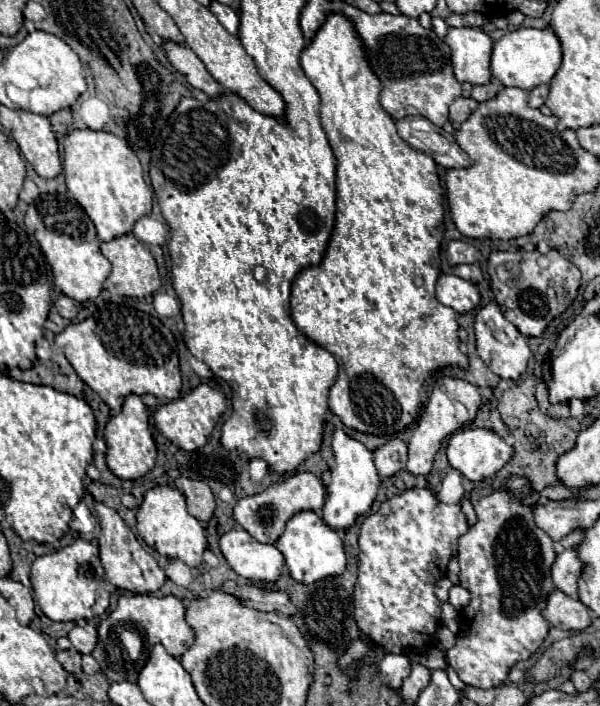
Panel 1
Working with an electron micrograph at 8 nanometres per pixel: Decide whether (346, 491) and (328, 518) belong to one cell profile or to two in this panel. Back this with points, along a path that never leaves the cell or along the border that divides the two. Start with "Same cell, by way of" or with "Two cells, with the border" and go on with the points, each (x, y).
Same cell, by way of (328, 515)

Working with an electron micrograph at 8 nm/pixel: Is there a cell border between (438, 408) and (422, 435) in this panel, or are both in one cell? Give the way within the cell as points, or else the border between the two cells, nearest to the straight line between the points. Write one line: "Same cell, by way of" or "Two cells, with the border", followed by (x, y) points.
Same cell, by way of (436, 426)

